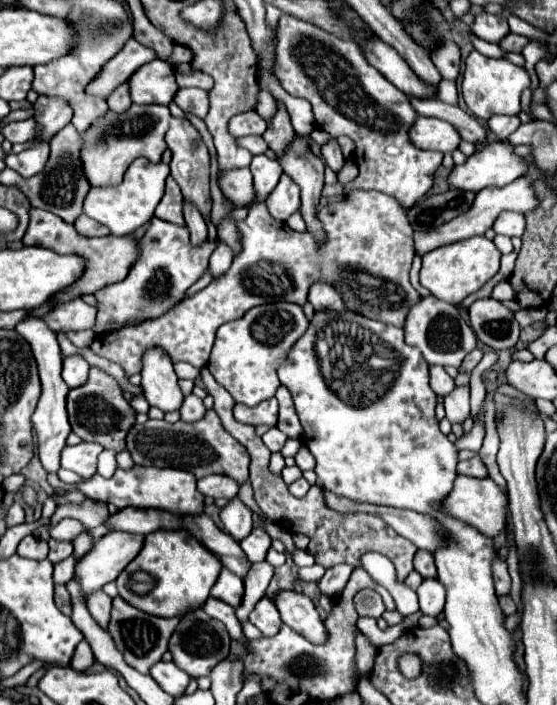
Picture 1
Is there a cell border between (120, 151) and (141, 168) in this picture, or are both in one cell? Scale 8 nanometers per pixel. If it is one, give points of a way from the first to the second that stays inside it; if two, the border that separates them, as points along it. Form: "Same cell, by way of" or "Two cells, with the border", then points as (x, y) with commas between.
Two cells, with the border (91, 187), (118, 185), (122, 181), (127, 167), (139, 157), (145, 157), (151, 163), (161, 162)

